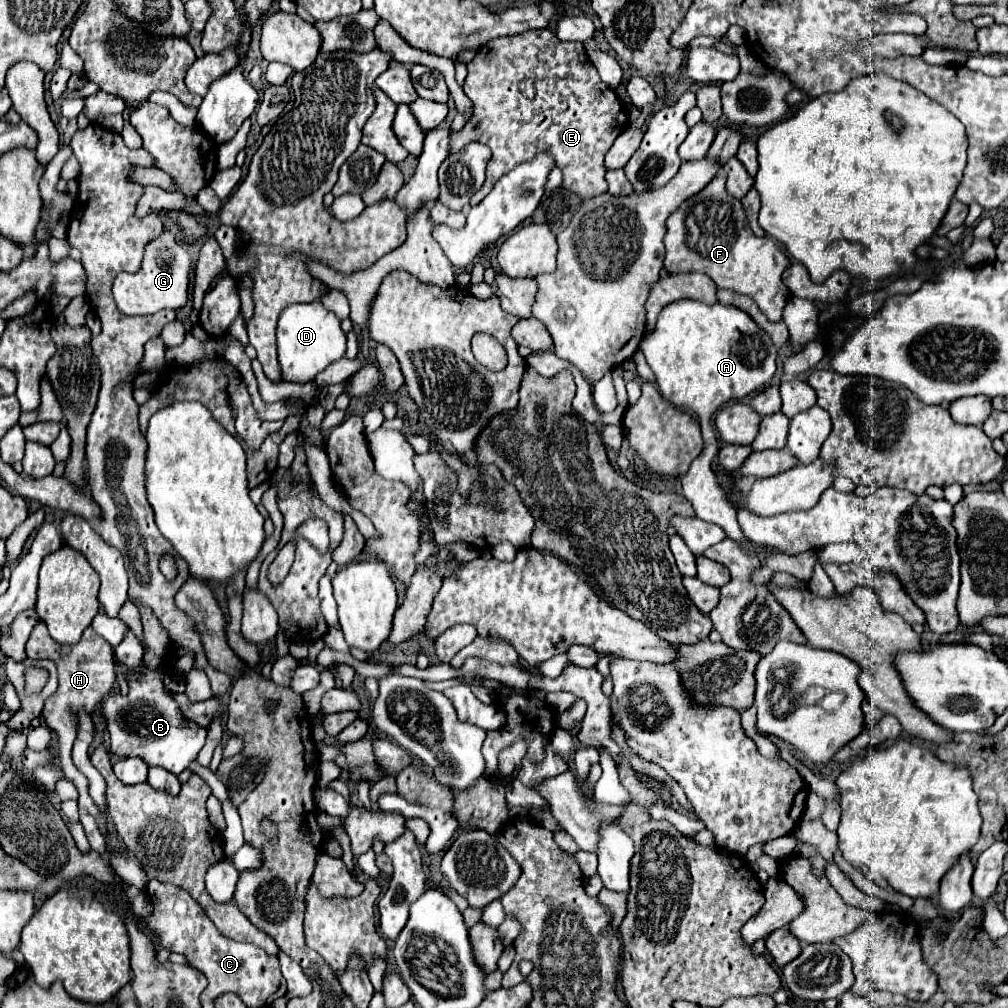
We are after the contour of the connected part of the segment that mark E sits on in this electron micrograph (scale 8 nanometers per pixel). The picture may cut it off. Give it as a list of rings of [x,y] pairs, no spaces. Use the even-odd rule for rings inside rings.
[[[529,29],[517,35],[497,37],[479,47],[473,61],[467,63],[467,71],[463,91],[473,101],[473,117],[467,121],[463,131],[452,131],[449,156],[458,153],[469,141],[481,141],[493,153],[486,168],[485,183],[473,195],[471,205],[479,203],[501,175],[517,165],[523,165],[525,161],[531,161],[531,157],[537,157],[537,153],[549,153],[553,157],[555,167],[563,171],[561,187],[575,193],[583,201],[607,191],[603,157],[613,145],[615,137],[627,129],[629,117],[615,91],[601,81],[595,65],[589,63],[581,43],[563,43],[551,29]],[[523,87],[531,87],[533,93],[527,95]]]

